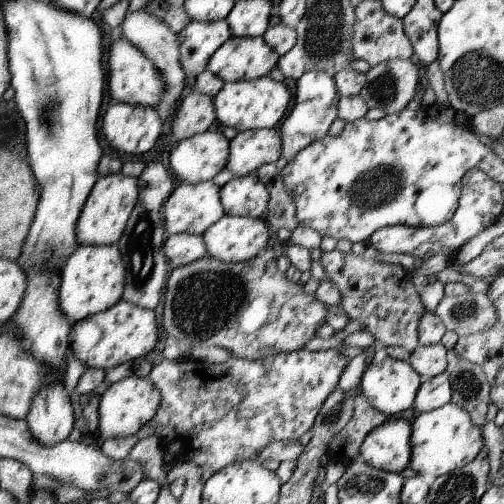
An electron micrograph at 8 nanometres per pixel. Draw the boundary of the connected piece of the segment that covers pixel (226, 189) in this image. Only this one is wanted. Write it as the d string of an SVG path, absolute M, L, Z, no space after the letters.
M256 173L234 177L220 187L225 214L263 218L267 210L269 192Z

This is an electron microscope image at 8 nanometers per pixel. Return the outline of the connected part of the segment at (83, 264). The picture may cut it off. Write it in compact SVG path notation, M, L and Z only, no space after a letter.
M117 244L108 246L78 245L68 257L59 274L58 304L72 321L78 322L93 314L104 312L122 299L126 284L126 266Z

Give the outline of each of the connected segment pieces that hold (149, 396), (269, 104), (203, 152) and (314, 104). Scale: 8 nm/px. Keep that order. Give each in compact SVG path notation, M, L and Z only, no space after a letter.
M130 376L112 384L101 396L98 432L104 439L136 435L156 416L161 401L160 391L155 384L138 376Z
M270 77L256 78L256 80L240 80L224 83L222 90L213 98L216 118L230 128L236 128L239 132L248 130L260 130L278 126L288 104L290 104L290 92L282 81L276 81Z
M210 130L187 138L170 152L169 170L177 183L213 180L228 162L229 144L222 133Z
M310 71L296 81L296 102L292 112L284 118L280 132L282 133L282 157L288 162L294 160L306 146L328 136L332 122L339 117L338 105L341 97L338 94L336 82L326 72Z

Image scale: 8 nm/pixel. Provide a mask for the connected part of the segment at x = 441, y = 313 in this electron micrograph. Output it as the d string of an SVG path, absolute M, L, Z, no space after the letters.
M466 292L458 296L447 296L440 300L435 310L447 331L456 332L459 338L486 332L498 320L496 308L487 294Z

